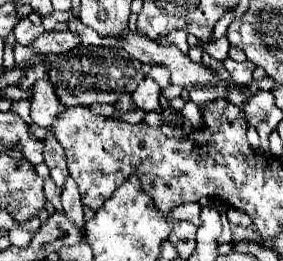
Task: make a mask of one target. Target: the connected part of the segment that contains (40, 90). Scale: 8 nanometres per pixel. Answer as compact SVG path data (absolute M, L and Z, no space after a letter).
M40 79L34 83L30 111L32 111L32 121L42 127L48 127L52 123L54 115L60 111L58 97L56 97L54 87L48 79Z

